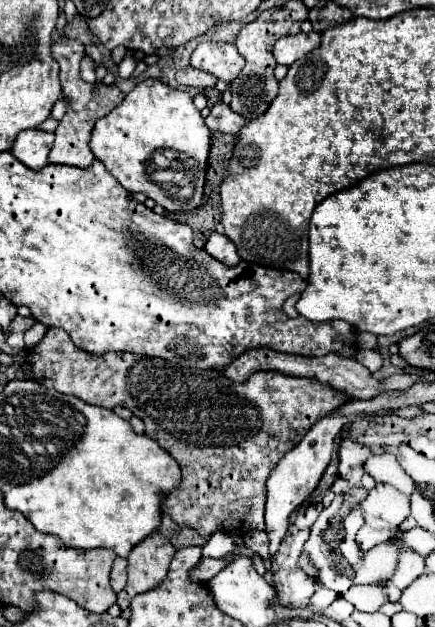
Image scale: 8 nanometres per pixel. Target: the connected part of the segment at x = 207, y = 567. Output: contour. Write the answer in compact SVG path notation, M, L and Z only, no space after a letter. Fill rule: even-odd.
M200 559L200 563L190 571L190 579L196 583L208 583L222 567L224 567L222 559Z

